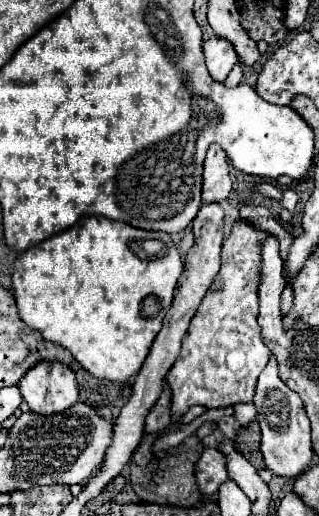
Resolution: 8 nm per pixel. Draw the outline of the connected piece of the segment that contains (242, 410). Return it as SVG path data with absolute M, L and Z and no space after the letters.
M237 403L233 407L233 411L235 411L233 417L235 417L235 421L239 425L249 425L253 421L253 417L255 417L255 407L251 403Z

